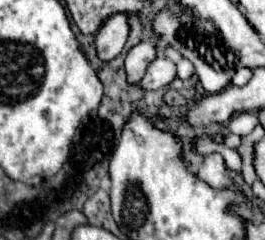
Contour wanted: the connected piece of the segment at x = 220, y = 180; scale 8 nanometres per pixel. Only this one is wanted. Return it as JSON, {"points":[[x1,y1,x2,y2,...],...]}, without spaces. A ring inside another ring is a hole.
{"points":[[213,152,207,154,203,160,203,166,199,168,197,176,207,182,211,188,235,188,237,184,231,180,231,176,227,174,227,166,221,154]]}

